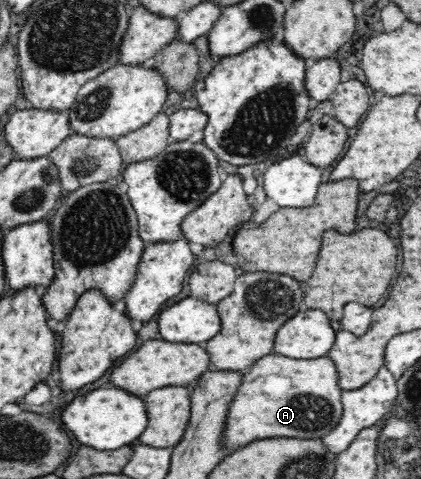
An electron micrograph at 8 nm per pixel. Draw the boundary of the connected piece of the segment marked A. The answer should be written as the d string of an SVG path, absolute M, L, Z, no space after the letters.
M266 354L242 373L242 384L234 394L228 414L226 414L226 432L224 444L228 448L242 448L254 440L262 438L322 438L342 418L342 392L338 385L338 369L332 359L326 357L298 360L278 354Z

